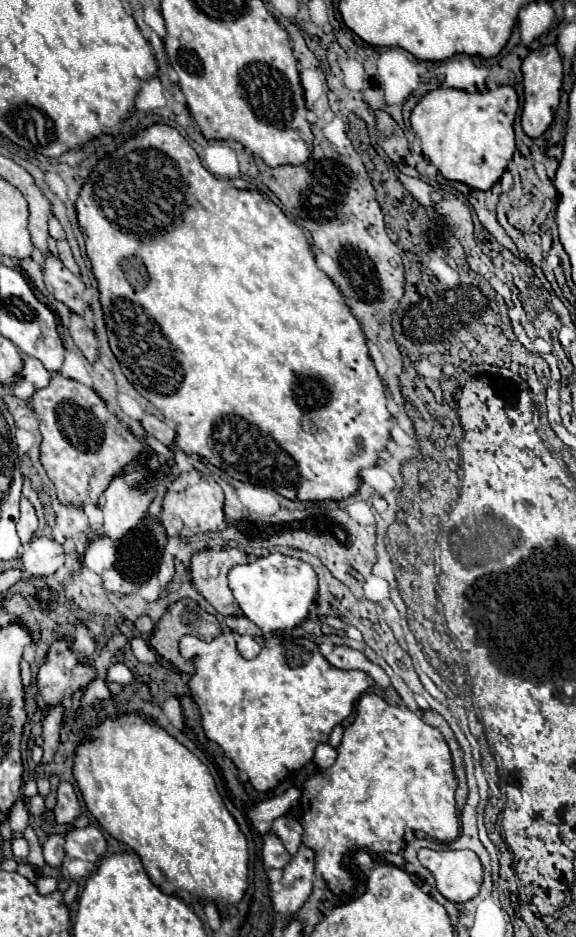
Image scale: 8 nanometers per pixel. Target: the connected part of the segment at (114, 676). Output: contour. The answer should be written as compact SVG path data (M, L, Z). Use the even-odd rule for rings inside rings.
M117 663L110 666L108 669L105 681L117 682L125 685L129 684L133 678L134 676L129 668L122 663Z

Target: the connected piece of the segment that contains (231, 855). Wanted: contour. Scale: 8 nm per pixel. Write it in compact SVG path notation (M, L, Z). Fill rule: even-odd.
M138 712L104 718L96 728L80 732L72 772L90 814L112 838L136 850L150 880L162 892L176 894L178 888L202 900L212 898L228 906L240 902L248 876L246 838L226 810L208 768L162 726Z

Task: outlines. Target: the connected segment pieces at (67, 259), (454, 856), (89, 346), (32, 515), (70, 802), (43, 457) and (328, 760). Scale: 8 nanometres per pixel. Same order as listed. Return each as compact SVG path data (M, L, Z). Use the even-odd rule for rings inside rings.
M58 240L58 258L62 260L62 264L64 264L70 272L78 274L78 266L76 266L76 262L74 262L74 258L72 258L72 252L70 252L70 246L68 246L66 240Z
M420 848L418 860L436 880L438 892L450 902L466 902L478 894L482 864L472 850L430 850Z
M72 314L70 316L70 336L74 340L74 344L82 350L82 354L86 356L88 362L96 362L96 354L98 354L98 340L92 332L92 328L86 326L86 322L82 320L82 316Z
M22 496L20 500L20 522L18 522L18 536L22 542L30 542L30 538L34 536L38 528L38 516L36 516L36 510L32 506L32 502Z
M60 782L58 786L58 804L54 808L58 824L72 824L80 816L80 804L70 782Z
M58 372L46 388L34 392L32 408L40 418L40 462L48 478L54 482L62 504L74 504L80 508L86 502L96 504L110 480L144 448L140 438L130 434L92 388L64 378Z
M320 744L316 748L316 754L314 754L314 764L318 768L330 768L336 760L336 750L330 748L328 744Z

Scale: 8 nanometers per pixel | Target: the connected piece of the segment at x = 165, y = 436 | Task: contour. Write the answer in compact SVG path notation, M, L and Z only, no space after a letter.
M144 414L142 428L146 430L146 434L158 438L162 444L172 446L174 436L176 436L176 428L170 422L164 422L164 420L160 420L160 418L152 416L152 414Z

